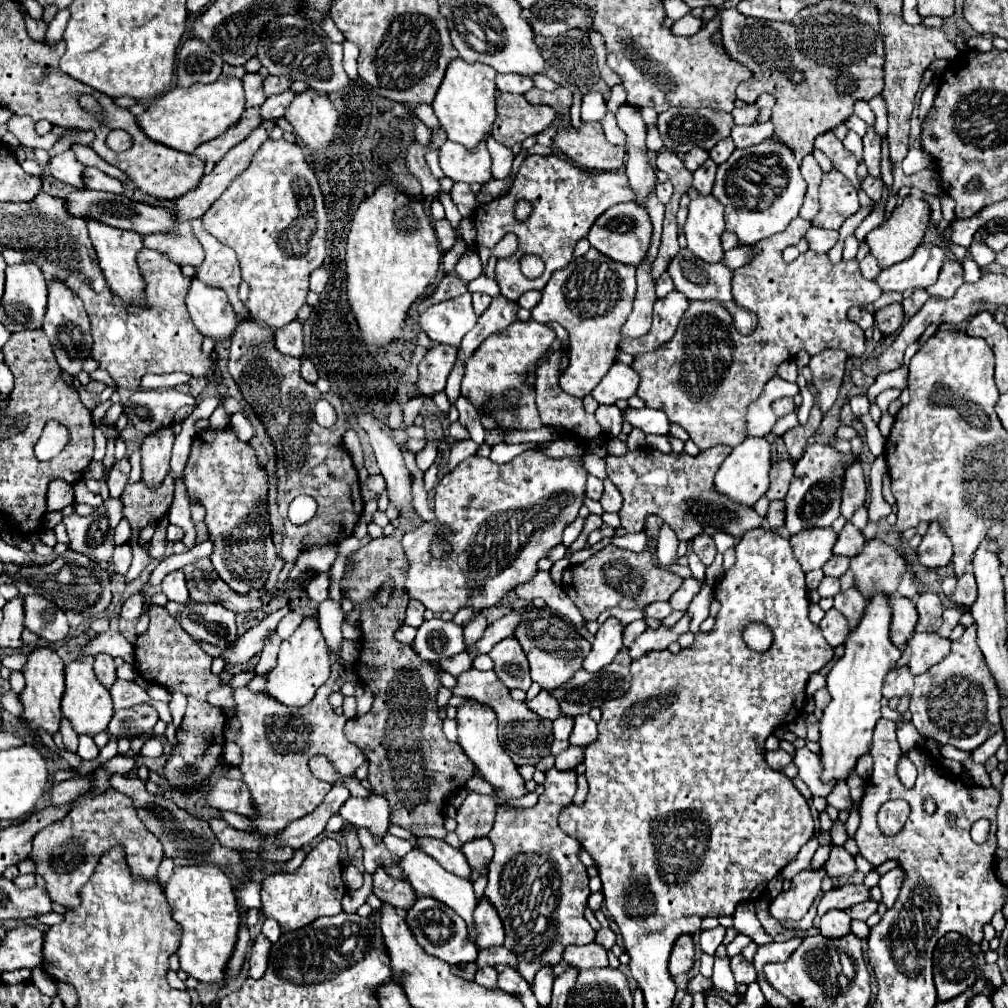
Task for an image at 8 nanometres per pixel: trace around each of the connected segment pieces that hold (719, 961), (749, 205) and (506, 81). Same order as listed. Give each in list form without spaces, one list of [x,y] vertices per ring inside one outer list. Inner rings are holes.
[[[716,958],[714,962],[714,974],[712,974],[712,984],[714,988],[726,992],[726,994],[732,994],[732,996],[738,996],[740,1000],[744,1000],[742,994],[736,992],[736,982],[734,982],[734,976],[730,972],[730,960],[728,958]]]
[[[764,140],[756,146],[736,148],[730,160],[718,166],[712,194],[726,208],[726,232],[736,234],[744,244],[754,244],[786,230],[798,216],[806,194],[806,180],[800,174],[792,148],[782,140]]]
[[[498,74],[496,76],[496,86],[500,92],[510,92],[510,94],[526,94],[534,82],[528,76],[518,76],[518,74]]]

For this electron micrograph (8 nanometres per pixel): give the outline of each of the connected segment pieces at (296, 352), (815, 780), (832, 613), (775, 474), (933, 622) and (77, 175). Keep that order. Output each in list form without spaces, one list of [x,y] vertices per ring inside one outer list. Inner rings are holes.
[[[296,318],[292,320],[286,328],[282,330],[276,330],[276,348],[282,352],[282,354],[288,354],[288,356],[298,356],[302,358],[304,354],[304,330],[302,330],[302,322]]]
[[[800,748],[796,750],[794,756],[794,764],[798,766],[798,776],[806,782],[806,786],[810,788],[812,796],[822,796],[826,798],[832,792],[832,784],[822,784],[822,762],[820,756],[810,752],[808,748]]]
[[[830,608],[820,622],[820,630],[832,648],[840,646],[844,644],[844,638],[848,632],[848,620],[836,608]]]
[[[782,460],[782,462],[774,462],[772,470],[770,470],[770,488],[766,492],[766,496],[770,500],[778,500],[784,498],[792,480],[792,472],[794,472],[794,462],[790,460]]]
[[[924,592],[920,594],[916,608],[920,616],[916,632],[936,632],[938,624],[942,624],[942,612],[944,612],[944,604],[940,596],[934,592]]]
[[[64,152],[60,156],[52,156],[48,162],[50,174],[60,182],[72,184],[74,188],[82,188],[82,172],[84,166],[74,158],[72,152]]]

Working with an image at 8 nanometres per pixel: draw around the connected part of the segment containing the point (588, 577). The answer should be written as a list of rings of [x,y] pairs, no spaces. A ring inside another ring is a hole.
[[[614,544],[604,546],[602,550],[594,552],[586,562],[572,566],[564,572],[562,588],[574,600],[576,608],[582,612],[584,620],[596,620],[600,612],[608,608],[638,608],[642,610],[646,604],[656,600],[668,600],[672,592],[682,586],[682,578],[670,570],[664,570],[654,564],[650,546],[644,552],[636,554],[630,550],[616,548]]]

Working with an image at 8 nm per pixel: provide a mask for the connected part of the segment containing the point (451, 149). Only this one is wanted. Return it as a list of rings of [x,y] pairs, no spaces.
[[[446,140],[440,148],[440,168],[454,182],[486,184],[492,178],[490,166],[492,158],[486,144],[478,144],[474,152],[468,152],[468,148],[462,148],[460,144]]]

